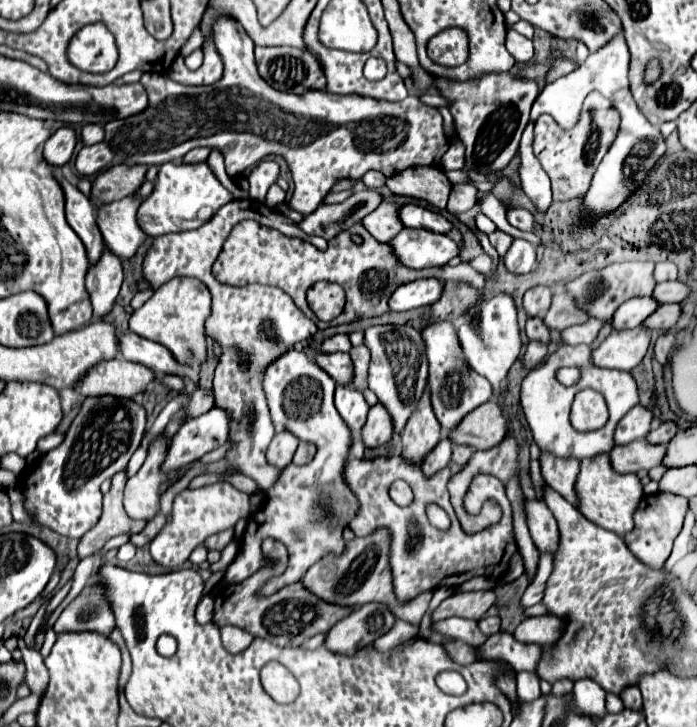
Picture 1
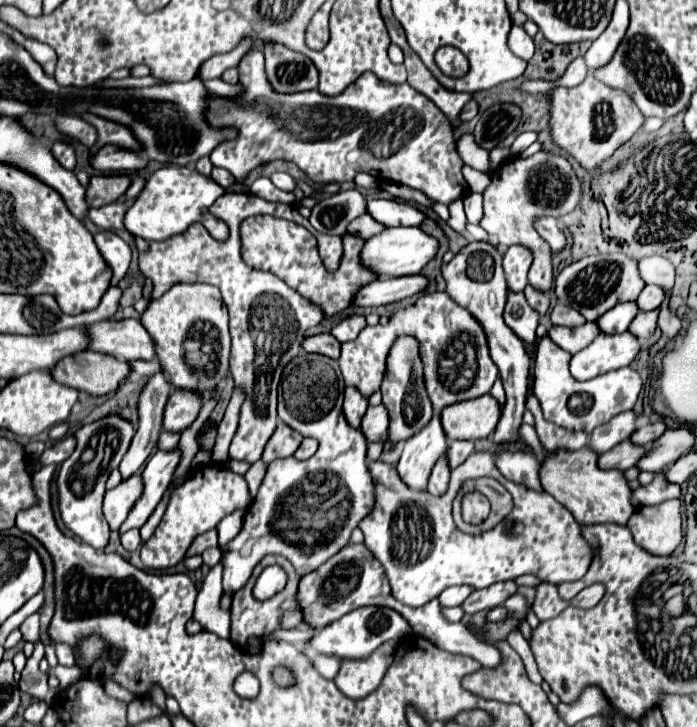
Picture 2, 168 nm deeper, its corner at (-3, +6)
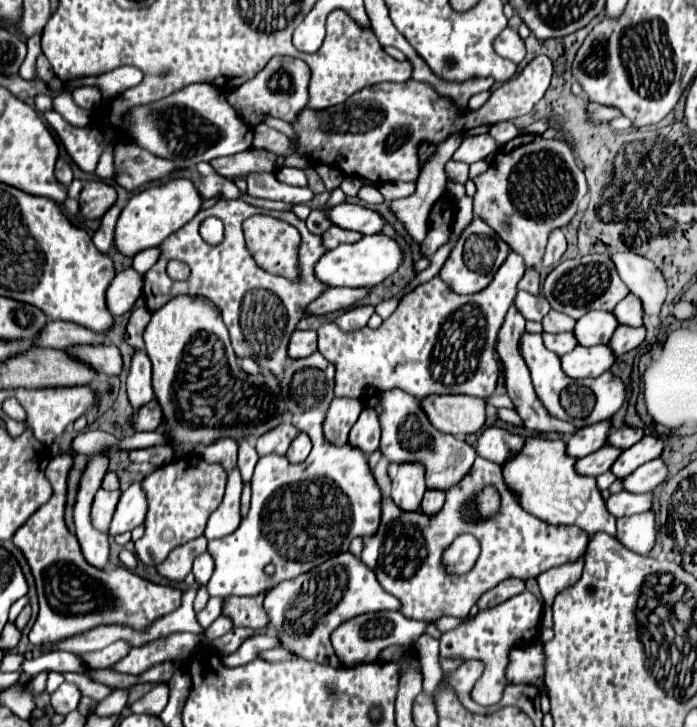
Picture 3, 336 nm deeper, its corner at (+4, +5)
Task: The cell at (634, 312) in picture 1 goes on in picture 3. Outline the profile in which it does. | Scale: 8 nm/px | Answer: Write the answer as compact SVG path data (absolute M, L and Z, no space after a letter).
M593 311L577 321L573 335L577 337L577 343L583 347L593 347L601 343L607 345L615 329L617 329L617 319L611 313Z

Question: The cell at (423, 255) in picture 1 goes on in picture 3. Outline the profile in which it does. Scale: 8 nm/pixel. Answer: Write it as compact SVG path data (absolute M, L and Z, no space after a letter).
M369 235L353 245L341 245L331 251L325 251L321 259L315 263L313 273L315 279L325 283L327 287L373 287L397 271L401 263L399 245L387 235Z

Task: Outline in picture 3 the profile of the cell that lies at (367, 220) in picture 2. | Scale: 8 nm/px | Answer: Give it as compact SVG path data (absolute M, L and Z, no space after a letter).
M329 227L329 231L325 231L323 235L321 235L321 239L323 239L323 243L325 243L325 247L327 249L333 249L333 247L337 247L337 245L341 245L341 243L355 243L355 241L359 241L363 235L361 233L357 233L357 231L347 231L347 229L339 229L339 227Z

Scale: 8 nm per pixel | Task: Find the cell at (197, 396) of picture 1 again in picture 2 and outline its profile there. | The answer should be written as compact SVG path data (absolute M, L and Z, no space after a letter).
M174 390L164 410L164 430L170 430L170 432L186 430L198 418L200 408L202 408L200 394L188 394L186 390Z

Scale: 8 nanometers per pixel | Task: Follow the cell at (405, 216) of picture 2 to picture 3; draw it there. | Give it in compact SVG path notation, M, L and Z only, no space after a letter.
M339 203L337 207L329 207L325 215L329 215L329 221L333 225L341 229L359 231L363 235L379 233L385 223L379 213L361 205L351 205L351 203Z

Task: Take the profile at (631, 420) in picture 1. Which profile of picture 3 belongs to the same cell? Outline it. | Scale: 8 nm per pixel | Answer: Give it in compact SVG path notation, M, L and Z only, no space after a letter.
M609 421L579 429L579 431L567 441L567 455L569 455L569 457L575 457L575 459L581 459L581 457L597 451L599 447L603 447L603 445L607 443L609 431L611 431Z

